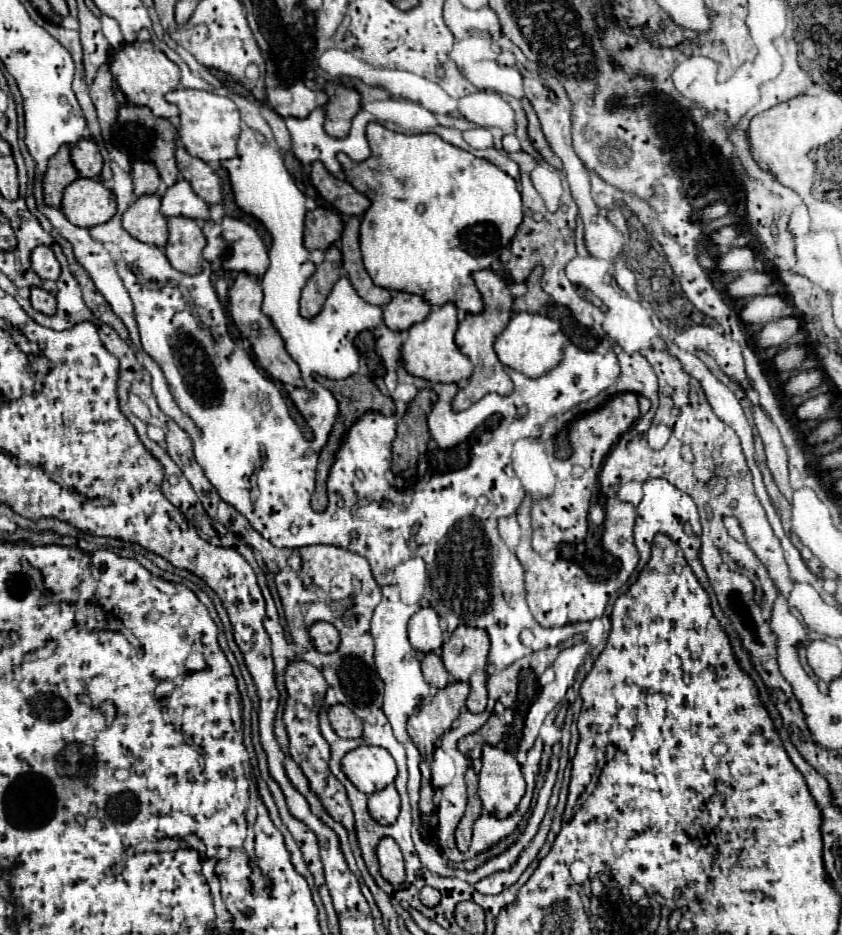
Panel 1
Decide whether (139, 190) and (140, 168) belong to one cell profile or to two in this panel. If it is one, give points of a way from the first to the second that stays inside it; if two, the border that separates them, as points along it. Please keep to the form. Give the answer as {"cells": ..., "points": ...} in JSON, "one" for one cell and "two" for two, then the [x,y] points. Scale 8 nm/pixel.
{"cells":"one","points":[[136,179]]}

